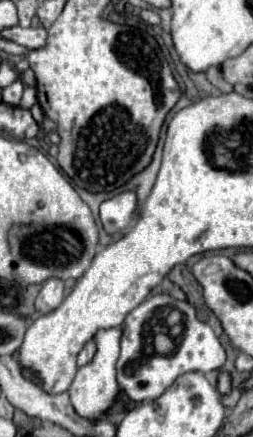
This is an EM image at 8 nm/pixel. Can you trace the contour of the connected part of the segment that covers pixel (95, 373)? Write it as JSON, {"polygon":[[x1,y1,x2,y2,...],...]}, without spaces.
{"polygon":[[122,326,118,328,108,328,108,330,98,330,98,334,94,336,96,342,96,354,92,358,92,362,88,362,86,366,78,368,72,384,70,384,70,400,74,410,82,416,82,418,90,418,90,420,98,420,114,402,116,394,118,394,118,382,116,382,116,360,120,354,120,340,122,340]]}

